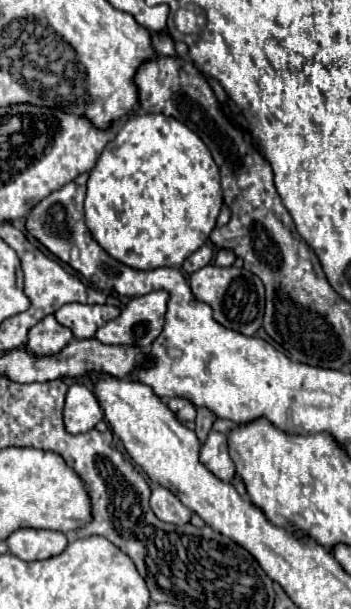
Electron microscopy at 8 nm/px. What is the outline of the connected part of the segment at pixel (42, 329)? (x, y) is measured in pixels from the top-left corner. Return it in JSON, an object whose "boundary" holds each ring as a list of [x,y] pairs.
{"boundary":[[[49,315],[49,317],[45,317],[41,323],[37,323],[29,331],[29,343],[27,343],[27,347],[35,355],[55,355],[71,339],[73,339],[73,335],[69,333],[69,329],[65,329],[63,325],[59,325],[55,321],[55,317]]]}

